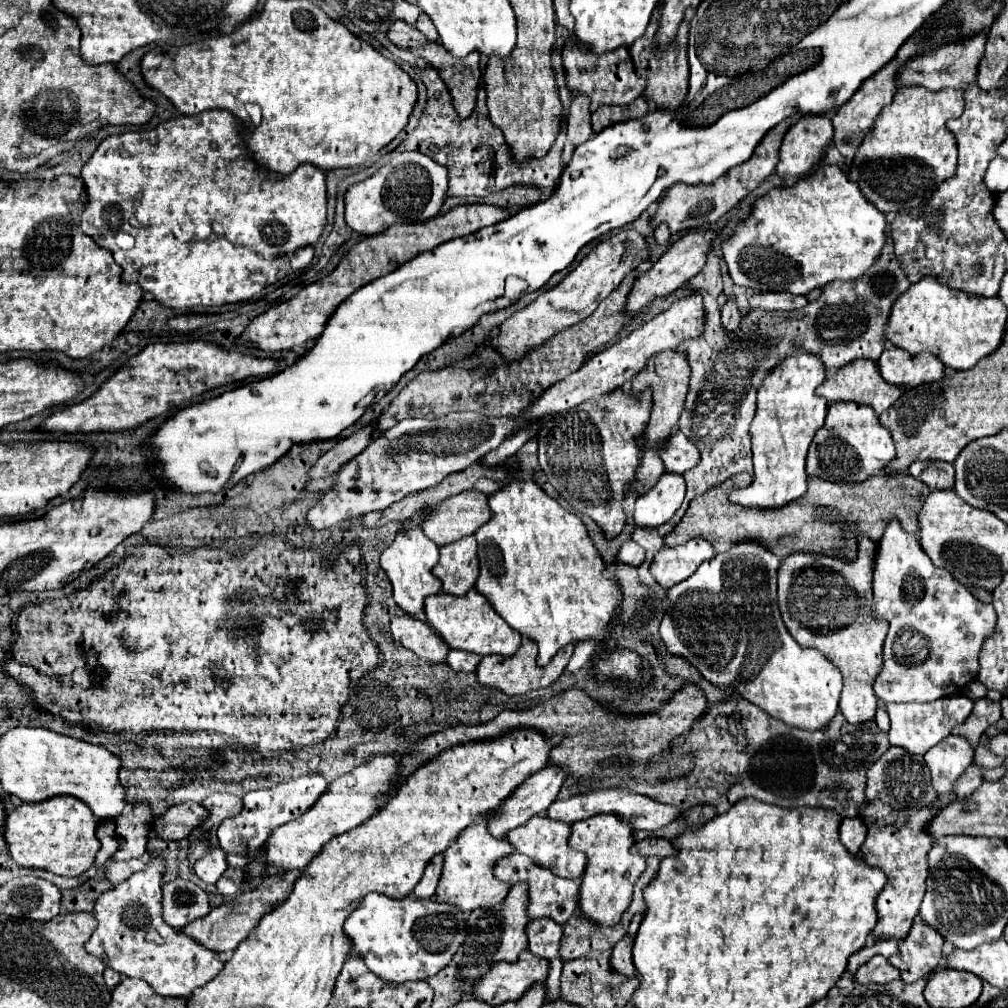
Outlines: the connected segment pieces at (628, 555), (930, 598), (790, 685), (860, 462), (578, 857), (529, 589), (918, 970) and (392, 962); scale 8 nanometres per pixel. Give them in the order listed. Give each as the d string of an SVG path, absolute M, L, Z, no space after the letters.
M625 541L617 553L617 561L627 565L641 565L643 559L645 559L645 551L641 551L641 547L633 541Z
M897 519L889 521L881 541L873 571L873 609L889 621L889 633L883 645L883 667L875 679L875 695L883 703L927 703L945 695L959 693L979 675L979 653L995 631L995 611L991 603L979 601L967 587L961 587L947 571L933 567L921 549L917 535L907 533Z
M755 539L731 543L725 553L705 561L689 579L667 591L669 605L665 609L659 635L669 655L687 659L707 681L721 691L733 689L769 715L801 729L821 729L839 711L841 671L817 649L801 647L787 631L777 607L777 571L779 559Z
M831 403L825 425L817 431L809 447L807 475L833 483L861 483L881 471L891 459L895 459L891 433L879 423L879 417L871 407L857 403Z
M535 815L533 819L529 819L529 823L509 831L507 841L513 845L513 849L517 853L523 853L523 855L531 857L533 863L537 863L539 867L549 869L553 875L563 877L563 879L579 879L583 875L583 871L585 871L585 855L573 851L567 845L569 835L571 835L571 827L567 823Z
M511 481L501 491L491 495L489 507L493 511L491 521L475 533L475 539L479 543L479 577L475 581L475 589L489 599L493 609L513 629L517 629L523 637L531 639L539 647L537 665L545 667L553 659L553 655L567 645L577 645L581 641L593 639L595 681L599 685L607 681L617 681L623 685L629 697L643 695L643 687L653 685L653 671L645 657L631 649L623 649L611 643L613 627L617 625L617 617L621 617L623 593L617 581L607 579L603 575L603 559L599 551L593 547L583 521L577 515L563 509L533 481Z
M915 919L909 937L899 941L899 955L889 957L889 961L901 971L901 979L905 983L913 983L917 979L925 979L929 973L937 969L941 963L941 935L931 927L925 927L921 919Z
M371 893L361 901L361 907L345 921L345 935L351 941L351 955L361 957L387 985L407 981L425 981L437 975L455 955L465 939L465 913L445 903L421 899L389 899L381 893Z

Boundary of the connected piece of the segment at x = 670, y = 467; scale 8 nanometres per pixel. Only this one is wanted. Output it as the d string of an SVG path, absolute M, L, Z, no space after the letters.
M681 431L673 433L667 445L659 453L665 465L665 471L671 471L671 473L681 475L699 463L699 449Z

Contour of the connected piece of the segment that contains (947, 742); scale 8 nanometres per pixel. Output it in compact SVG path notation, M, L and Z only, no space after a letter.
M949 735L949 739L943 739L933 747L933 751L925 753L925 763L931 771L931 783L937 791L937 809L955 799L953 785L969 767L969 763L973 763L973 753L973 745L959 735Z

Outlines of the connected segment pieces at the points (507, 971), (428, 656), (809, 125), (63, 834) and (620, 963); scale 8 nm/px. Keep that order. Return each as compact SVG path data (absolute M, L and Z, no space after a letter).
M527 951L517 963L497 963L473 989L475 999L491 1005L519 1001L533 985L543 985L549 975L549 961Z
M393 617L391 633L397 643L413 651L417 657L435 665L445 663L449 647L425 621L417 621L413 617Z
M811 115L799 119L785 133L779 151L779 177L803 177L825 155L833 141L833 125L825 115Z
M55 795L53 799L47 799L45 803L23 803L13 813L9 813L9 817L5 821L5 841L9 845L9 853L11 853L13 861L19 863L21 867L45 869L45 871L51 871L57 875L75 877L93 865L95 855L101 847L101 843L95 835L95 829L97 829L97 819L95 819L93 811L89 811L89 807L85 807L85 803L81 803L81 799L73 799L71 795Z
M641 915L633 917L625 939L621 939L621 943L617 943L611 953L611 961L609 961L611 969L615 973L625 975L625 977L637 977L637 971L635 971L633 959L631 959L631 949L633 949L633 941L635 941L635 933L639 929L639 923L641 923Z

